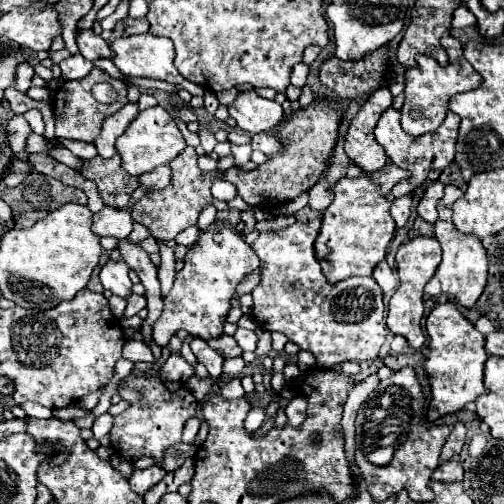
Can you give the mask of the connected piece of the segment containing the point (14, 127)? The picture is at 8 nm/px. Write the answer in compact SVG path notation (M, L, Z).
M14 116L8 126L6 126L6 138L8 138L8 146L12 148L14 154L22 154L24 146L26 146L26 138L30 134L30 126L24 120L24 116Z

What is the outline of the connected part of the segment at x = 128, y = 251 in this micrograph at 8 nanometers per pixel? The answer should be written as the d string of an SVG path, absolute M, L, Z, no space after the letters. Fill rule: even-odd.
M128 238L118 240L118 250L124 258L124 262L138 272L140 282L146 288L146 300L148 300L148 318L142 322L142 336L152 340L152 324L162 312L162 296L160 296L160 280L158 280L158 268L152 264L150 256L142 250L140 244L130 242Z

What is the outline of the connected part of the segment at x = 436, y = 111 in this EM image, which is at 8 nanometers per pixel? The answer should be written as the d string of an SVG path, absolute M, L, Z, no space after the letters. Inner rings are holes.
M440 38L442 48L448 52L448 66L438 66L434 58L416 56L416 66L406 68L404 72L404 106L402 106L402 128L410 136L422 136L434 132L448 114L448 100L458 92L474 90L482 84L482 76L470 66L470 62L462 54L462 44L452 38Z

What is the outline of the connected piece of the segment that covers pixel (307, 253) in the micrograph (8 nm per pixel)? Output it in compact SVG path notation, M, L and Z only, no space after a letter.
M294 222L292 226L274 230L274 232L260 232L254 240L252 248L260 258L260 282L252 290L252 316L254 320L268 332L282 332L302 350L308 350L316 356L316 360L332 368L336 364L348 360L372 360L378 358L378 350L384 344L386 336L386 320L384 320L384 304L382 304L382 290L374 282L374 278L348 278L338 284L328 284L320 264L314 254L314 240L318 232L308 224Z

